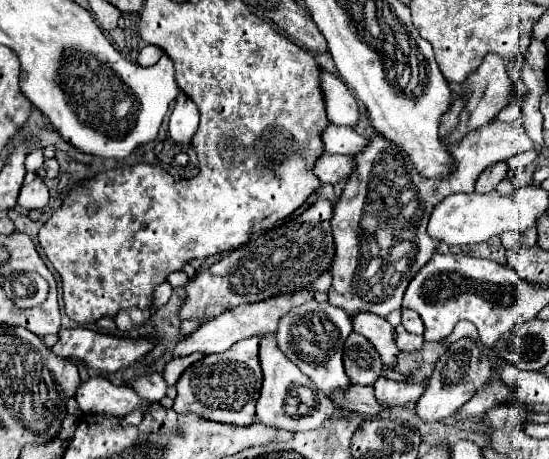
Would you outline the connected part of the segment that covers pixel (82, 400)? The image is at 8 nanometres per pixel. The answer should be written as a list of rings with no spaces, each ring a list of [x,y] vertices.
[[[89,376],[81,382],[75,400],[85,414],[125,416],[133,408],[143,408],[145,412],[149,408],[149,402],[141,400],[131,388],[115,386],[103,376]]]

